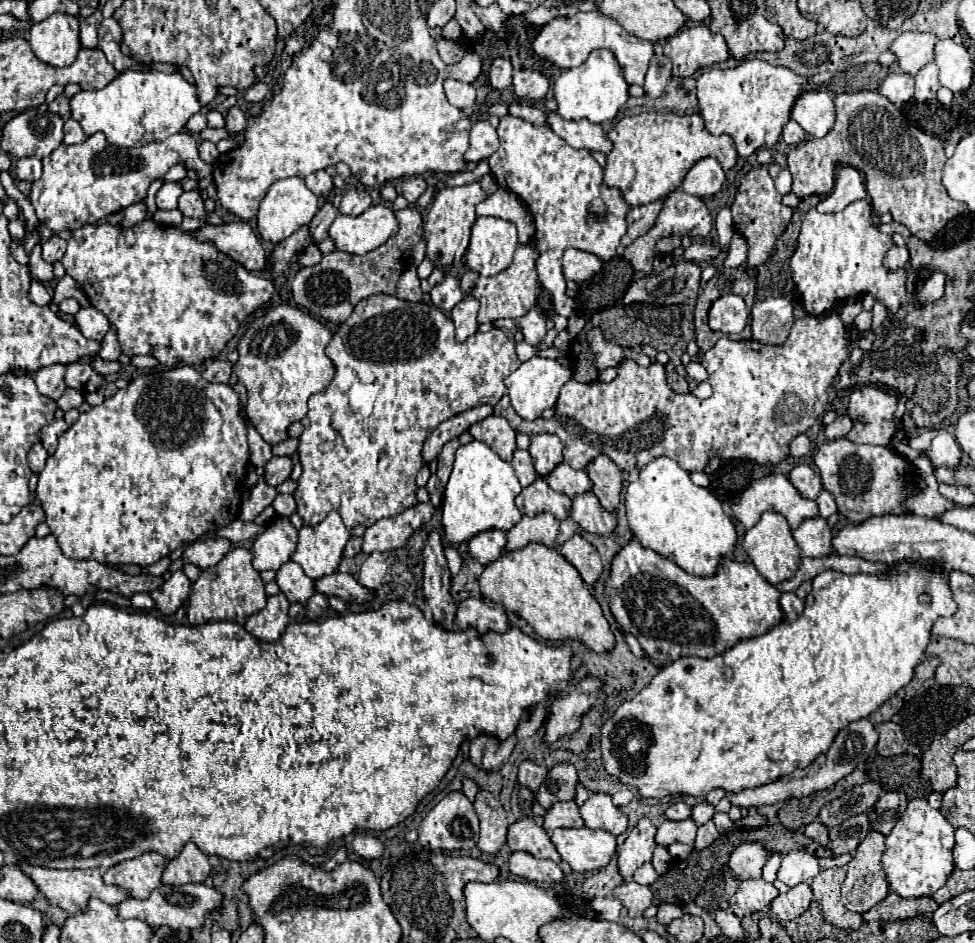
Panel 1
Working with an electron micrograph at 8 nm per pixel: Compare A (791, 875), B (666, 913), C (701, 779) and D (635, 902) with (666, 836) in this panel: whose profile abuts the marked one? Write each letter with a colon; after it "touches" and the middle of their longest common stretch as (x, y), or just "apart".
A: apart
B: apart
C: apart
D: apart

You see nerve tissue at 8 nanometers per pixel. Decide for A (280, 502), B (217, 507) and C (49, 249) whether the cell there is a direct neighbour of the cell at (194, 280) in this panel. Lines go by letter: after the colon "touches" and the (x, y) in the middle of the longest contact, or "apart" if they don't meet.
A: apart
B: touches (179, 365)
C: touches (65, 250)

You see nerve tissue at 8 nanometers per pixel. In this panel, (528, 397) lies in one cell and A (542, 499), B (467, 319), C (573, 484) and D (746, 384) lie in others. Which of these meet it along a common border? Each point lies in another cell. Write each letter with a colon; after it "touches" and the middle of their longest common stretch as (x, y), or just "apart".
A: apart
B: apart
C: apart
D: touches (517, 413)

